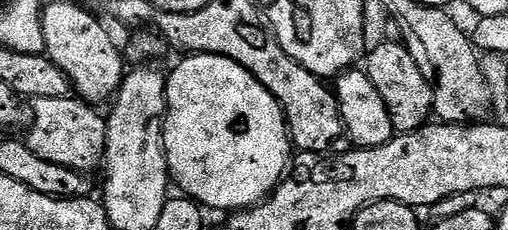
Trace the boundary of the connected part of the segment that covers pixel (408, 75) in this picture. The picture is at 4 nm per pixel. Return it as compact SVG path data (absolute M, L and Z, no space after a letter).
M388 40L376 49L369 51L366 56L366 71L370 82L378 94L382 94L382 102L386 102L386 110L390 114L390 122L397 133L416 132L433 119L432 103L434 94L430 82L426 82L422 70L418 70L418 62L410 58L410 50L403 42L396 44Z

